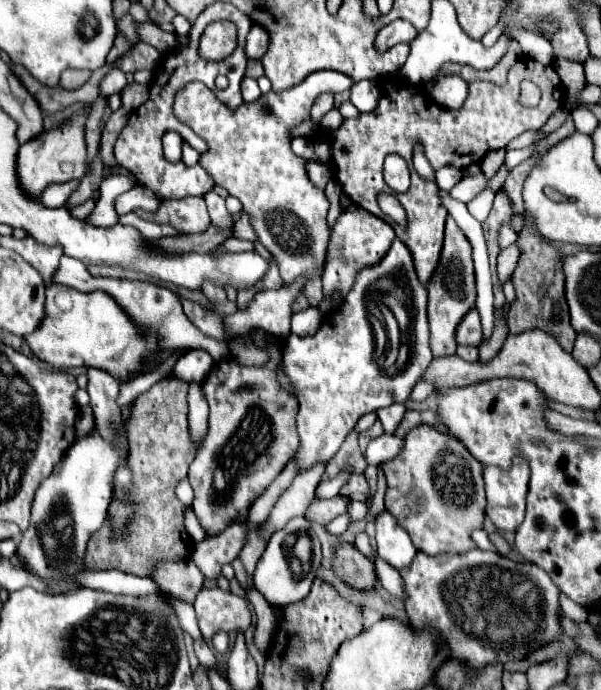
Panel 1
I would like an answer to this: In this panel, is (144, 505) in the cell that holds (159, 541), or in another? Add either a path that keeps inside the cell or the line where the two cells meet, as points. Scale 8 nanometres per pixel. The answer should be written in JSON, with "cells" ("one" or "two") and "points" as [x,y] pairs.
{"cells":"one","points":[[159,527]]}

